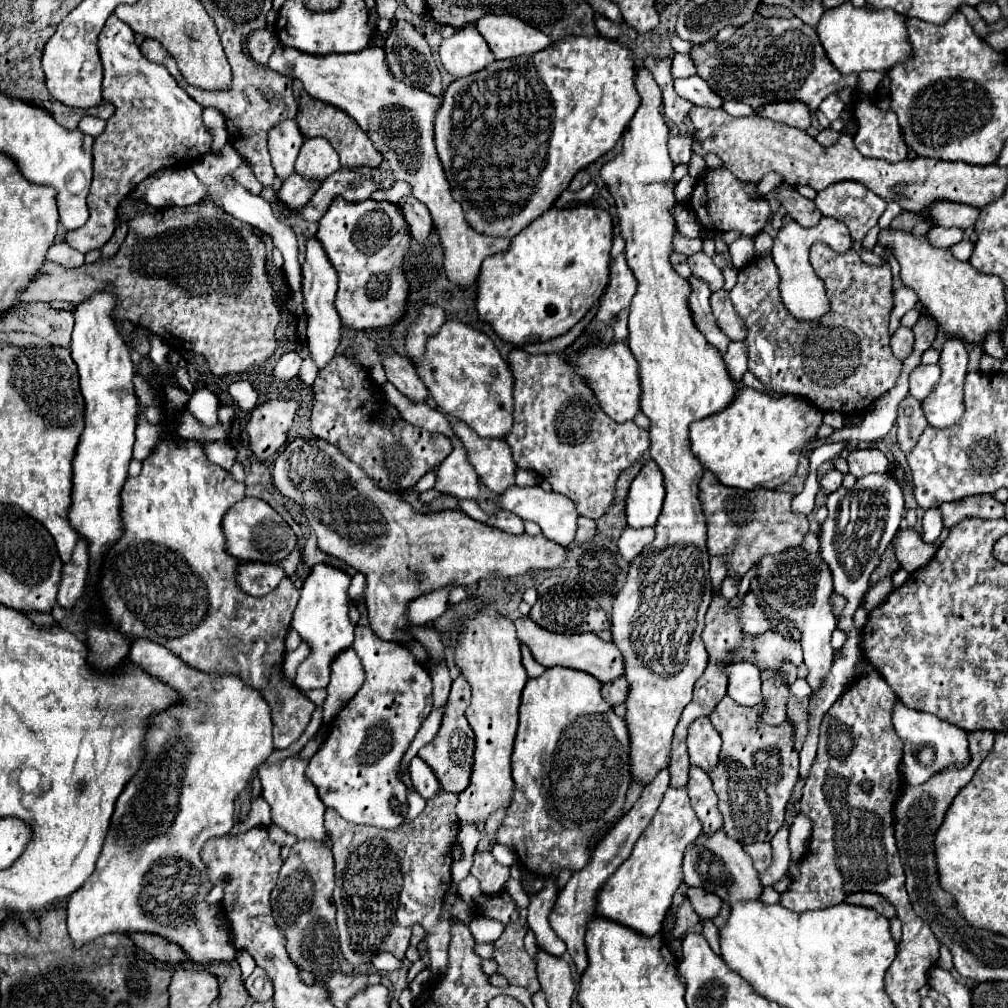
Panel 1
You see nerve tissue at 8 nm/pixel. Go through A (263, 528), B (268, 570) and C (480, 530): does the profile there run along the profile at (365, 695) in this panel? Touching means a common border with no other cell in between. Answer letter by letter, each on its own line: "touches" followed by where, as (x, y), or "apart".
A: apart
B: apart
C: touches (383, 638)

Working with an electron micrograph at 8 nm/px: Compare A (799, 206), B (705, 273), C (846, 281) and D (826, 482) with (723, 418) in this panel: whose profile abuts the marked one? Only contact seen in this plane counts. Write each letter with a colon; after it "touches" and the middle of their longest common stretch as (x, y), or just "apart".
A: apart
B: apart
C: touches (805, 398)
D: apart

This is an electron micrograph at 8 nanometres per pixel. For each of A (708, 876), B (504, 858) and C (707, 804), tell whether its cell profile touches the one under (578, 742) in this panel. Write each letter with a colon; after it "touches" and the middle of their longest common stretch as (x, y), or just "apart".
A: apart
B: touches (510, 848)
C: apart

